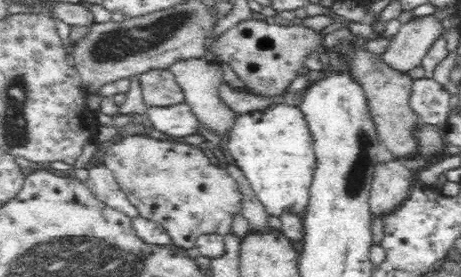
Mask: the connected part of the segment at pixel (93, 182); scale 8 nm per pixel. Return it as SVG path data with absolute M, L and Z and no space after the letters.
M103 164L93 166L88 170L88 178L84 183L98 200L114 210L123 212L131 219L140 216L140 211L130 203L126 193L122 192L113 172L110 172Z

